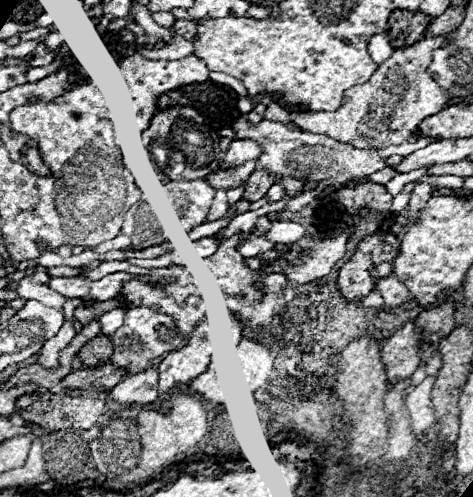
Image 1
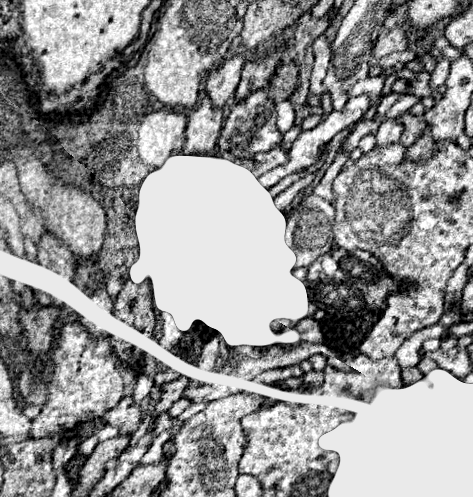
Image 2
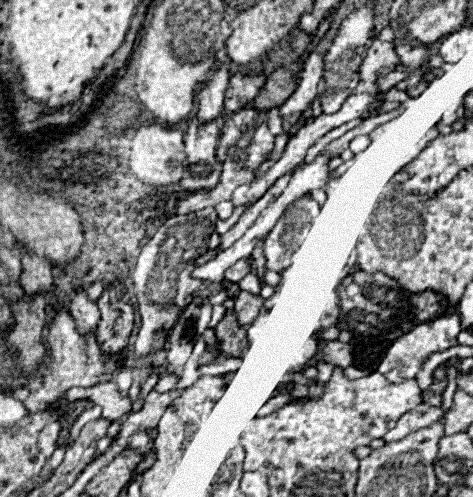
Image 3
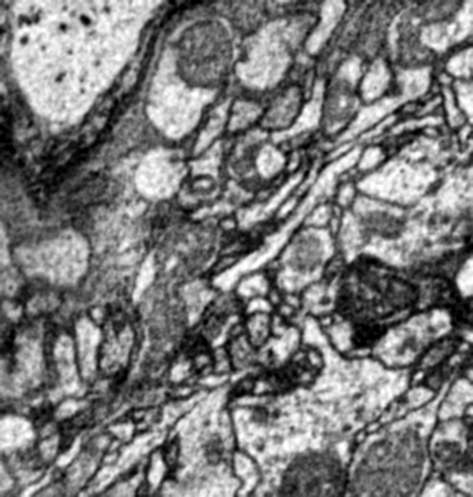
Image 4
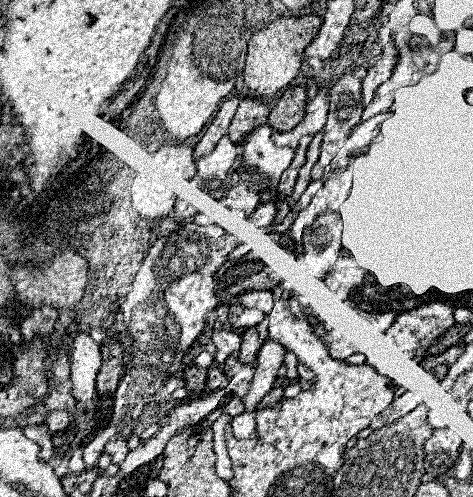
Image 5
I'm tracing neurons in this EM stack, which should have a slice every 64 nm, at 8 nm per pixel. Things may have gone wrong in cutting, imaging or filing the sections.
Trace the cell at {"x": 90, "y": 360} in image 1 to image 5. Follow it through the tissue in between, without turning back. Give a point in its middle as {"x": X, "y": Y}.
{"x": 290, "y": 110}

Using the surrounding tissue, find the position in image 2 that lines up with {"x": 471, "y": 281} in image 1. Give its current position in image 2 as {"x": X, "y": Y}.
{"x": 35, "y": 366}

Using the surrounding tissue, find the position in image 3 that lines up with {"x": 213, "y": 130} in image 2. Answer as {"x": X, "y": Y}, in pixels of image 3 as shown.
{"x": 209, "y": 137}

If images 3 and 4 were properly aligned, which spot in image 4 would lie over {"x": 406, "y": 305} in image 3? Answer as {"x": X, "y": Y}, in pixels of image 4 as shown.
{"x": 399, "y": 290}

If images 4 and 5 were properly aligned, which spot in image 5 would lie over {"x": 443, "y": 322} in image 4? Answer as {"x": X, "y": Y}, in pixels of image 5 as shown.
{"x": 448, "y": 312}

